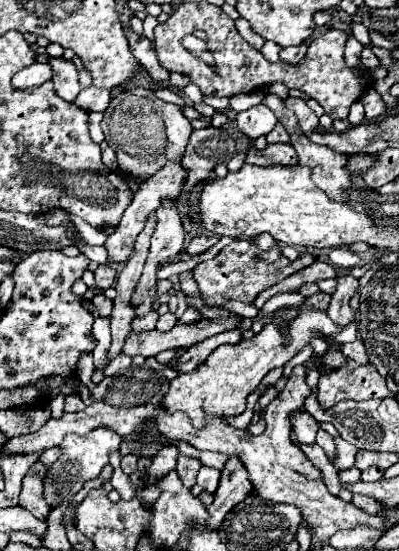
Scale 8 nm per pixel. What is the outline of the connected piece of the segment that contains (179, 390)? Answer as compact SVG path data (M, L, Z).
M318 291L312 297L306 297L298 307L298 315L288 321L286 327L282 327L276 317L270 319L270 323L264 325L264 329L254 335L252 339L242 339L242 343L236 345L220 345L216 351L208 355L208 359L192 373L178 375L170 381L170 391L164 397L162 407L166 407L170 413L174 411L186 411L194 423L194 427L204 425L204 415L240 415L246 409L246 397L260 385L262 377L272 371L274 367L282 367L288 363L304 345L308 345L314 337L330 337L342 327L338 327L326 313L330 295Z

